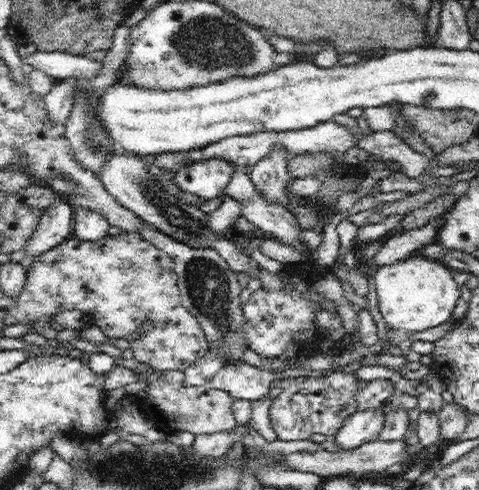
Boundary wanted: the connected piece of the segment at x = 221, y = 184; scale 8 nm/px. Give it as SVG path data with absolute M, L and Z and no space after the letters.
M210 160L186 165L171 178L181 194L200 200L214 200L224 190L230 178L231 167L222 161Z

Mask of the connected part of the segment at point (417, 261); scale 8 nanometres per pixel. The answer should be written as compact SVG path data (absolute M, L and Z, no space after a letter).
M420 253L405 259L396 259L393 263L375 264L375 286L378 293L379 310L388 327L416 332L440 326L451 320L452 311L460 295L459 285L452 275L453 269L445 261L430 259Z

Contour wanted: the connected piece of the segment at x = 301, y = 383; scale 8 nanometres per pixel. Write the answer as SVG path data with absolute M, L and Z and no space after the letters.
M337 370L338 376L330 378L304 378L304 376L281 380L283 392L270 408L270 418L278 438L281 440L306 440L312 434L324 434L331 439L353 412L351 396L358 388L358 380L352 373Z

